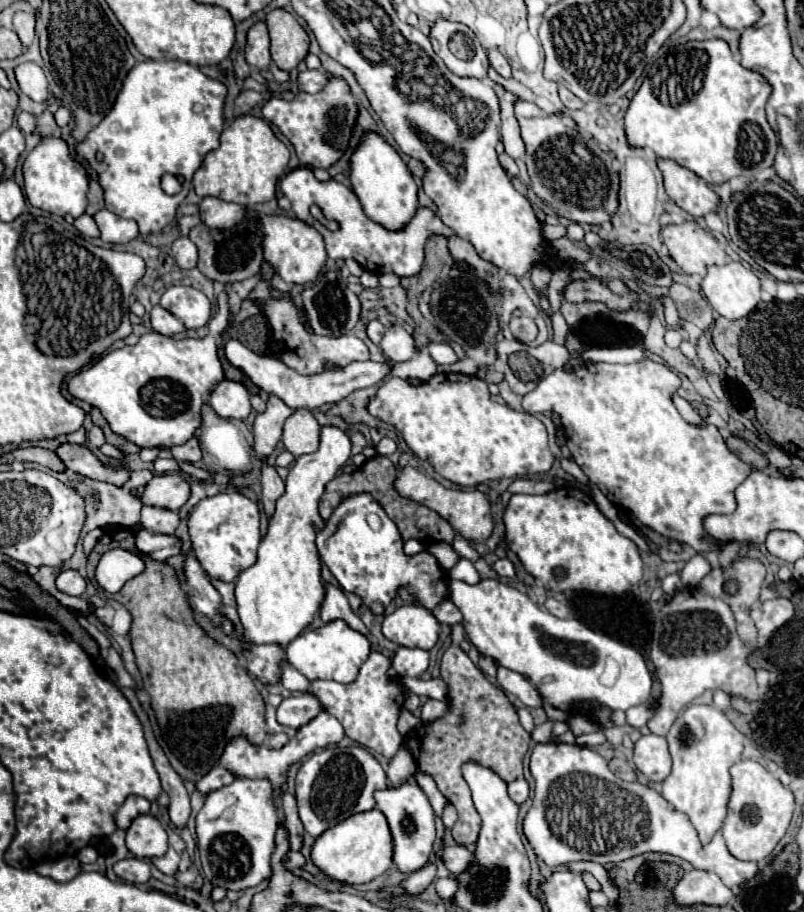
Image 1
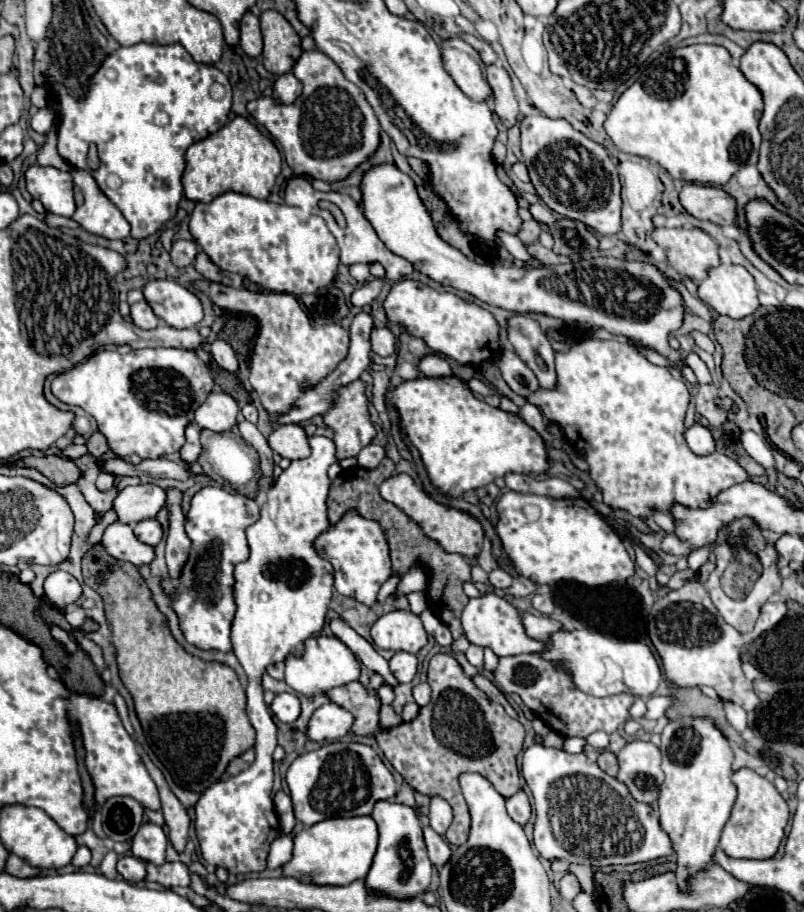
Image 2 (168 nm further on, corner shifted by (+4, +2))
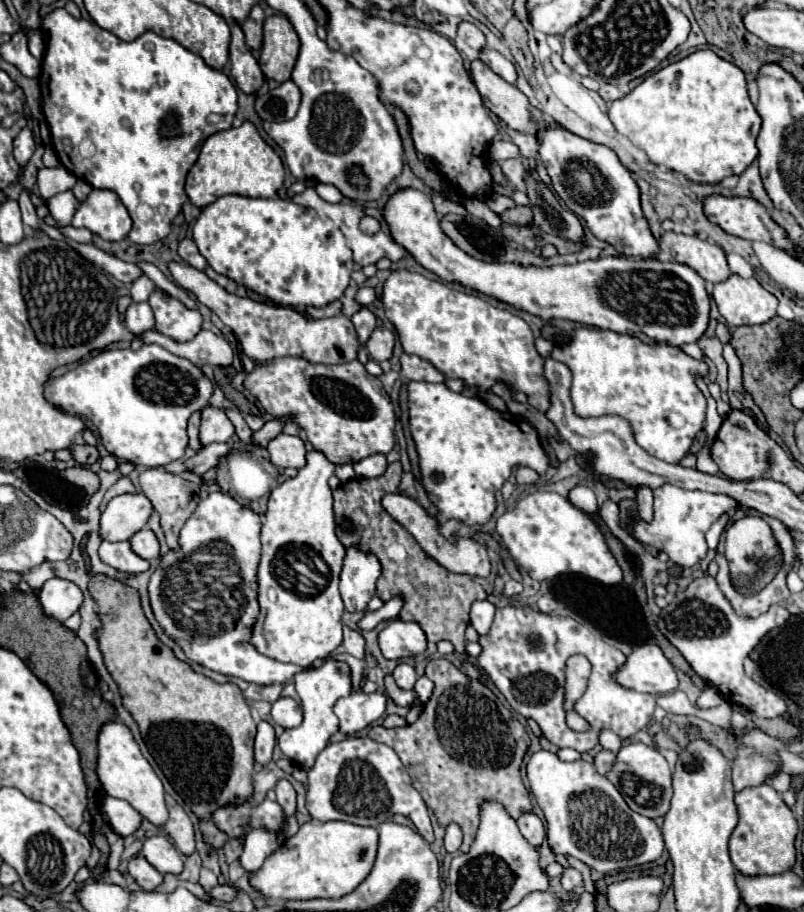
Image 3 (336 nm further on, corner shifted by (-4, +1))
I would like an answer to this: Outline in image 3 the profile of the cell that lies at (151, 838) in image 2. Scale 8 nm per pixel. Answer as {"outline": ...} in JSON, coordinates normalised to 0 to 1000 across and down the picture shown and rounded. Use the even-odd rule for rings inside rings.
{"outline":[[[194,916],[194,918],[182,920],[179,922],[179,929],[177,929],[177,938],[201,959],[206,959],[206,957],[224,959],[226,953],[229,953],[229,946],[224,942],[224,935],[219,933],[219,929],[214,927],[214,922],[209,918]]]}

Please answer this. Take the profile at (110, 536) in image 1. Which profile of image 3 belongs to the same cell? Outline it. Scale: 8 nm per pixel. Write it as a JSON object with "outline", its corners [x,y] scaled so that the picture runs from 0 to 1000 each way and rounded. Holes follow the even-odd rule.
{"outline":[[[117,630],[109,639],[109,648],[122,663],[122,677],[127,681],[127,688],[119,692],[122,709],[134,738],[147,751],[152,773],[172,793],[187,828],[209,852],[216,867],[249,898],[251,920],[264,933],[279,929],[284,916],[266,905],[266,889],[286,880],[303,880],[316,867],[313,815],[318,793],[301,758],[289,749],[271,751],[221,725],[219,718],[194,701],[177,672],[169,646],[129,630]]]}

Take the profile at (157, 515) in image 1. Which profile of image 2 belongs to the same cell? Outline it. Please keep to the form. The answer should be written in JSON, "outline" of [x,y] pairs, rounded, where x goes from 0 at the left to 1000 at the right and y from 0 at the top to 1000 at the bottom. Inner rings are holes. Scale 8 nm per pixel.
{"outline":[[[194,568],[174,570],[174,572],[172,572],[169,577],[164,577],[164,579],[167,579],[169,590],[172,590],[174,594],[187,596],[187,599],[194,599],[194,596],[201,592],[201,588],[204,588],[204,583],[201,583],[201,575],[199,575]]]}

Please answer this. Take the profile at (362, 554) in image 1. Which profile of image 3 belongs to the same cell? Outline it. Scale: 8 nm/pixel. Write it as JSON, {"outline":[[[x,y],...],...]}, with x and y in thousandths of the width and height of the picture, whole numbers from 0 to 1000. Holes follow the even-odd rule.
{"outline":[[[435,600],[430,604],[423,628],[423,652],[430,670],[453,670],[468,650],[468,635],[473,633],[473,615],[465,609],[453,609]]]}

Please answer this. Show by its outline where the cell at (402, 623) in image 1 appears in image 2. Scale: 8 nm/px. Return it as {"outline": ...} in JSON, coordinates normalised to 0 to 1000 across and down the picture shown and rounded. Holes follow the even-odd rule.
{"outline":[[[490,669],[468,680],[463,686],[463,702],[478,713],[502,713],[517,717],[530,708],[532,695],[520,673],[510,669]]]}

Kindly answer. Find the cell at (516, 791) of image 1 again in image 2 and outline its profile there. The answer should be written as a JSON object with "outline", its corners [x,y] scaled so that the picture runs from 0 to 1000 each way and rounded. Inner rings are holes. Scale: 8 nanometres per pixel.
{"outline":[[[644,866],[639,873],[629,875],[629,886],[637,899],[642,899],[647,906],[652,906],[654,899],[659,897],[659,879],[652,866]]]}

